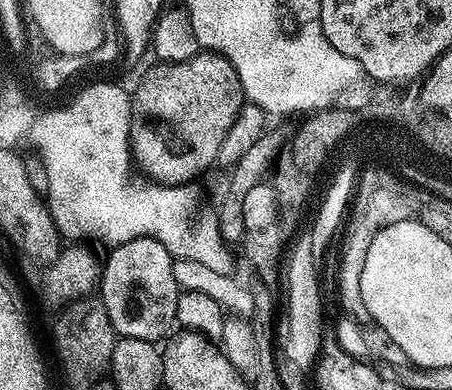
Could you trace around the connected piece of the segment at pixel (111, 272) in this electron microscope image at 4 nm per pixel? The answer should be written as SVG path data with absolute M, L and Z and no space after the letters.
M141 237L112 249L107 256L109 257L103 260L103 267L99 272L99 299L105 303L105 309L113 323L113 331L118 337L130 336L160 341L160 336L169 327L174 327L177 318L179 287L173 273L174 255L155 237Z

